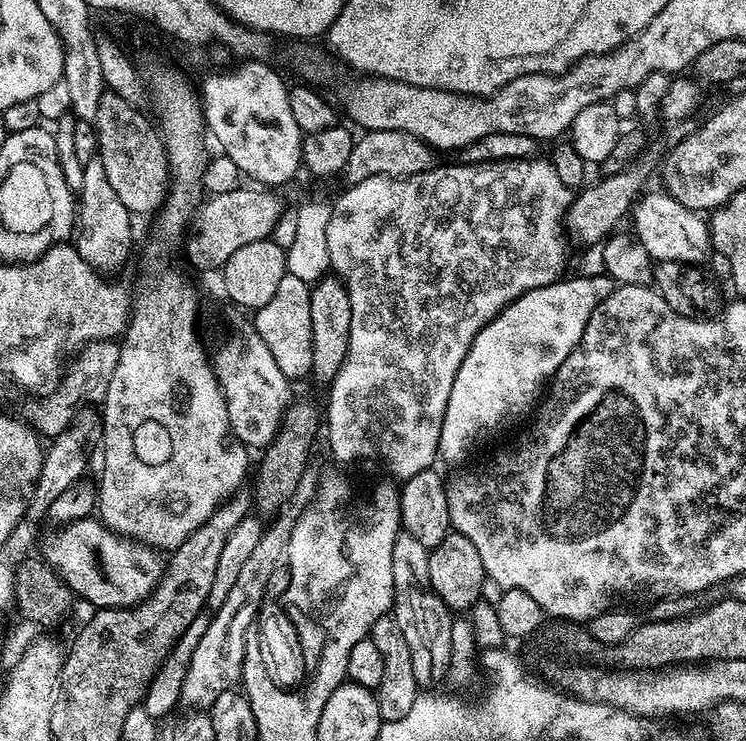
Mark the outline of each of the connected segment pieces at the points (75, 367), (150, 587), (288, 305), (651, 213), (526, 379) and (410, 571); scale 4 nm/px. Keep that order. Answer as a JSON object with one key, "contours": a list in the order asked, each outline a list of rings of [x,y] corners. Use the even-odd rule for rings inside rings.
{"contours":[[[[97,340],[84,345],[71,361],[68,371],[61,377],[60,383],[46,397],[40,396],[31,400],[24,408],[23,419],[44,438],[55,438],[71,424],[72,412],[83,407],[96,406],[103,403],[110,376],[116,368],[120,357],[120,347],[117,341]],[[66,394],[68,402],[58,402]]],[[[95,517],[78,519],[58,532],[45,544],[42,558],[73,595],[93,604],[93,609],[133,608],[146,600],[164,577],[166,564],[157,549],[113,532]]],[[[285,275],[281,278],[270,302],[255,309],[255,335],[259,336],[282,374],[295,378],[309,371],[312,365],[312,332],[310,331],[309,285],[299,278]]],[[[659,191],[641,195],[630,212],[630,220],[636,227],[634,236],[653,261],[669,260],[679,264],[703,265],[704,255],[709,255],[707,223],[695,211],[686,209],[667,194]]],[[[576,274],[572,278],[561,278],[555,284],[522,294],[472,339],[450,386],[440,430],[439,459],[456,464],[475,450],[476,440],[488,440],[523,416],[533,415],[542,389],[578,346],[590,314],[614,287],[613,277],[608,274],[594,277]]],[[[403,530],[396,533],[392,554],[392,573],[394,590],[392,591],[391,615],[394,617],[394,628],[404,641],[403,647],[410,654],[410,666],[421,689],[428,690],[440,679],[449,675],[452,666],[452,626],[453,613],[438,598],[430,586],[430,549],[422,546],[418,538]]]]}

